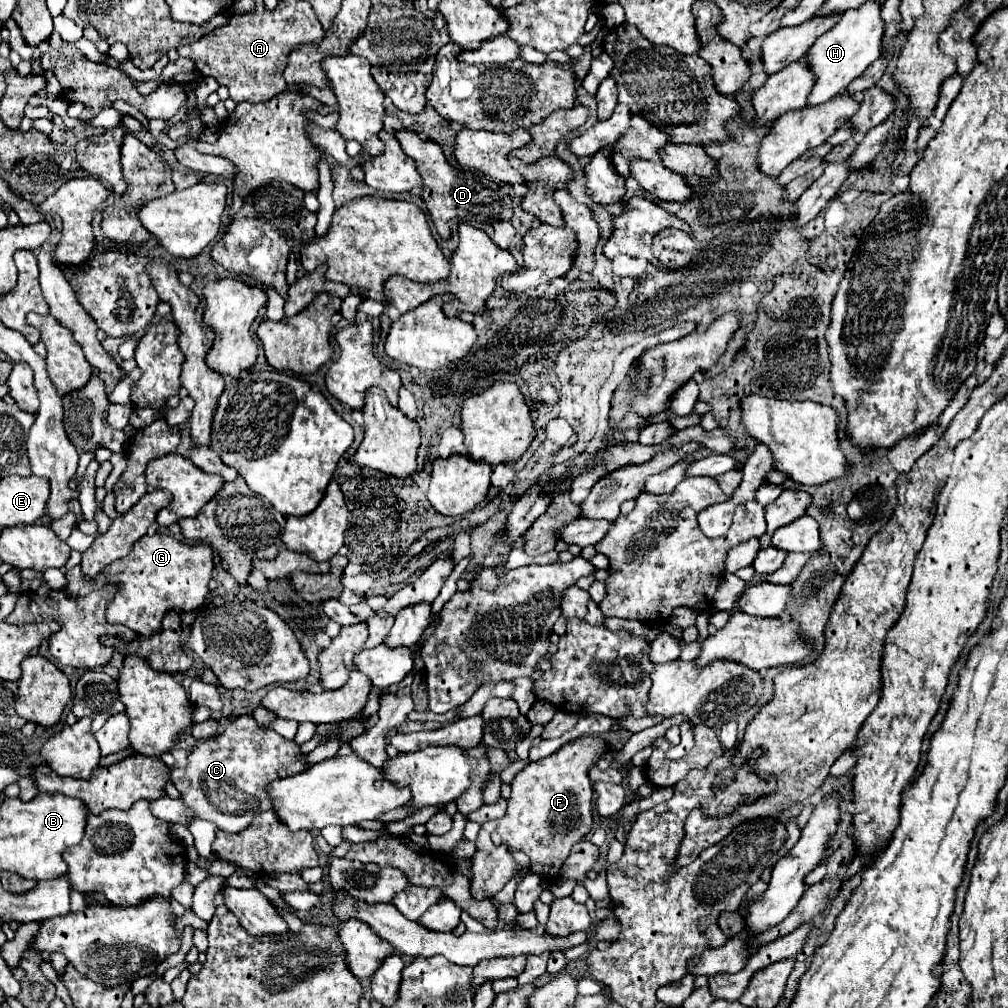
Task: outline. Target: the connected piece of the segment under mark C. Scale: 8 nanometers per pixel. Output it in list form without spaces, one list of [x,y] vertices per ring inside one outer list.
[[[239,715],[223,735],[193,747],[187,755],[187,767],[173,769],[171,777],[181,793],[181,801],[193,809],[195,817],[211,821],[223,831],[237,833],[245,829],[257,813],[271,809],[271,801],[263,789],[267,783],[305,769],[307,763],[295,741],[283,739],[275,731],[261,731],[251,715]]]

